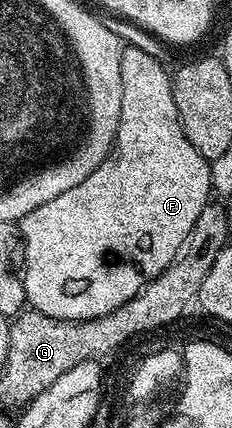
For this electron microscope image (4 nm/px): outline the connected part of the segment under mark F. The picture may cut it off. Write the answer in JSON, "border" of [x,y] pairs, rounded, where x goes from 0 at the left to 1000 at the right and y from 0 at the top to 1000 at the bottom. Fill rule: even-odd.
{"border":[[[534,110],[522,119],[522,266],[478,353],[431,374],[422,388],[384,407],[384,416],[366,416],[366,425],[315,435],[315,444],[280,444],[280,453],[246,453],[228,472],[194,472],[194,481],[159,481],[159,491],[108,500],[99,512],[78,516],[73,542],[91,554],[91,579],[99,570],[91,652],[108,668],[116,710],[147,727],[250,748],[414,748],[427,738],[504,724],[504,715],[556,706],[556,696],[586,692],[647,654],[677,650],[677,640],[711,631],[711,621],[728,621],[728,612],[746,612],[746,593],[780,584],[780,565],[797,565],[797,547],[832,537],[832,519],[849,519],[849,500],[866,500],[866,491],[914,465],[909,386],[845,350],[832,332],[815,332],[780,294],[737,192],[741,180],[728,168],[703,161],[698,145],[659,124],[629,121],[616,112]]]}

